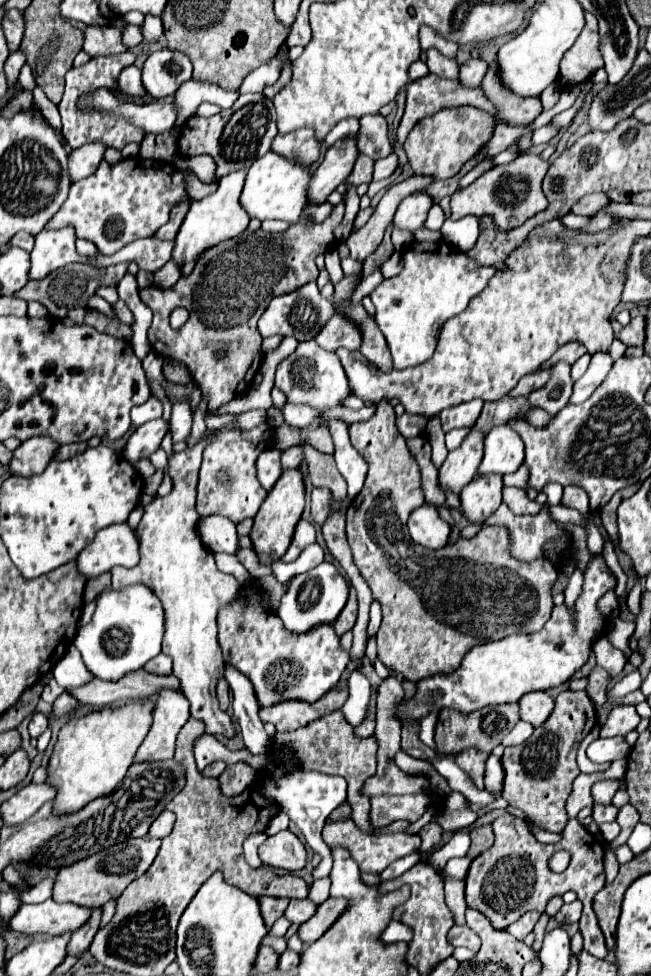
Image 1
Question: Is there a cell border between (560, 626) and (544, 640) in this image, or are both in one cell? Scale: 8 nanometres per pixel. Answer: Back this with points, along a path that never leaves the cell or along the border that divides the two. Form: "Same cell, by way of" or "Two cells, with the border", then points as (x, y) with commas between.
Same cell, by way of (552, 635)

